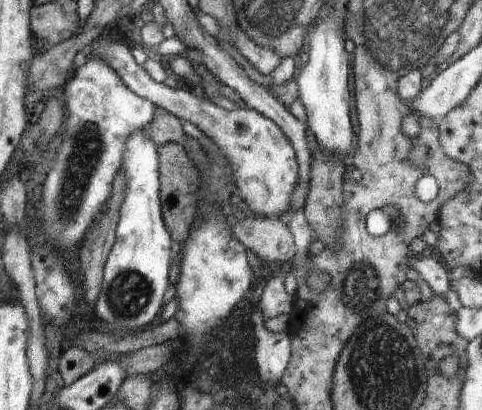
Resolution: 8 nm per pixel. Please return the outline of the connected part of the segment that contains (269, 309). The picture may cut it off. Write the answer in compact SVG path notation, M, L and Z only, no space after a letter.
M285 274L272 277L263 293L256 297L261 305L264 321L292 311L293 298L286 293L284 277Z

